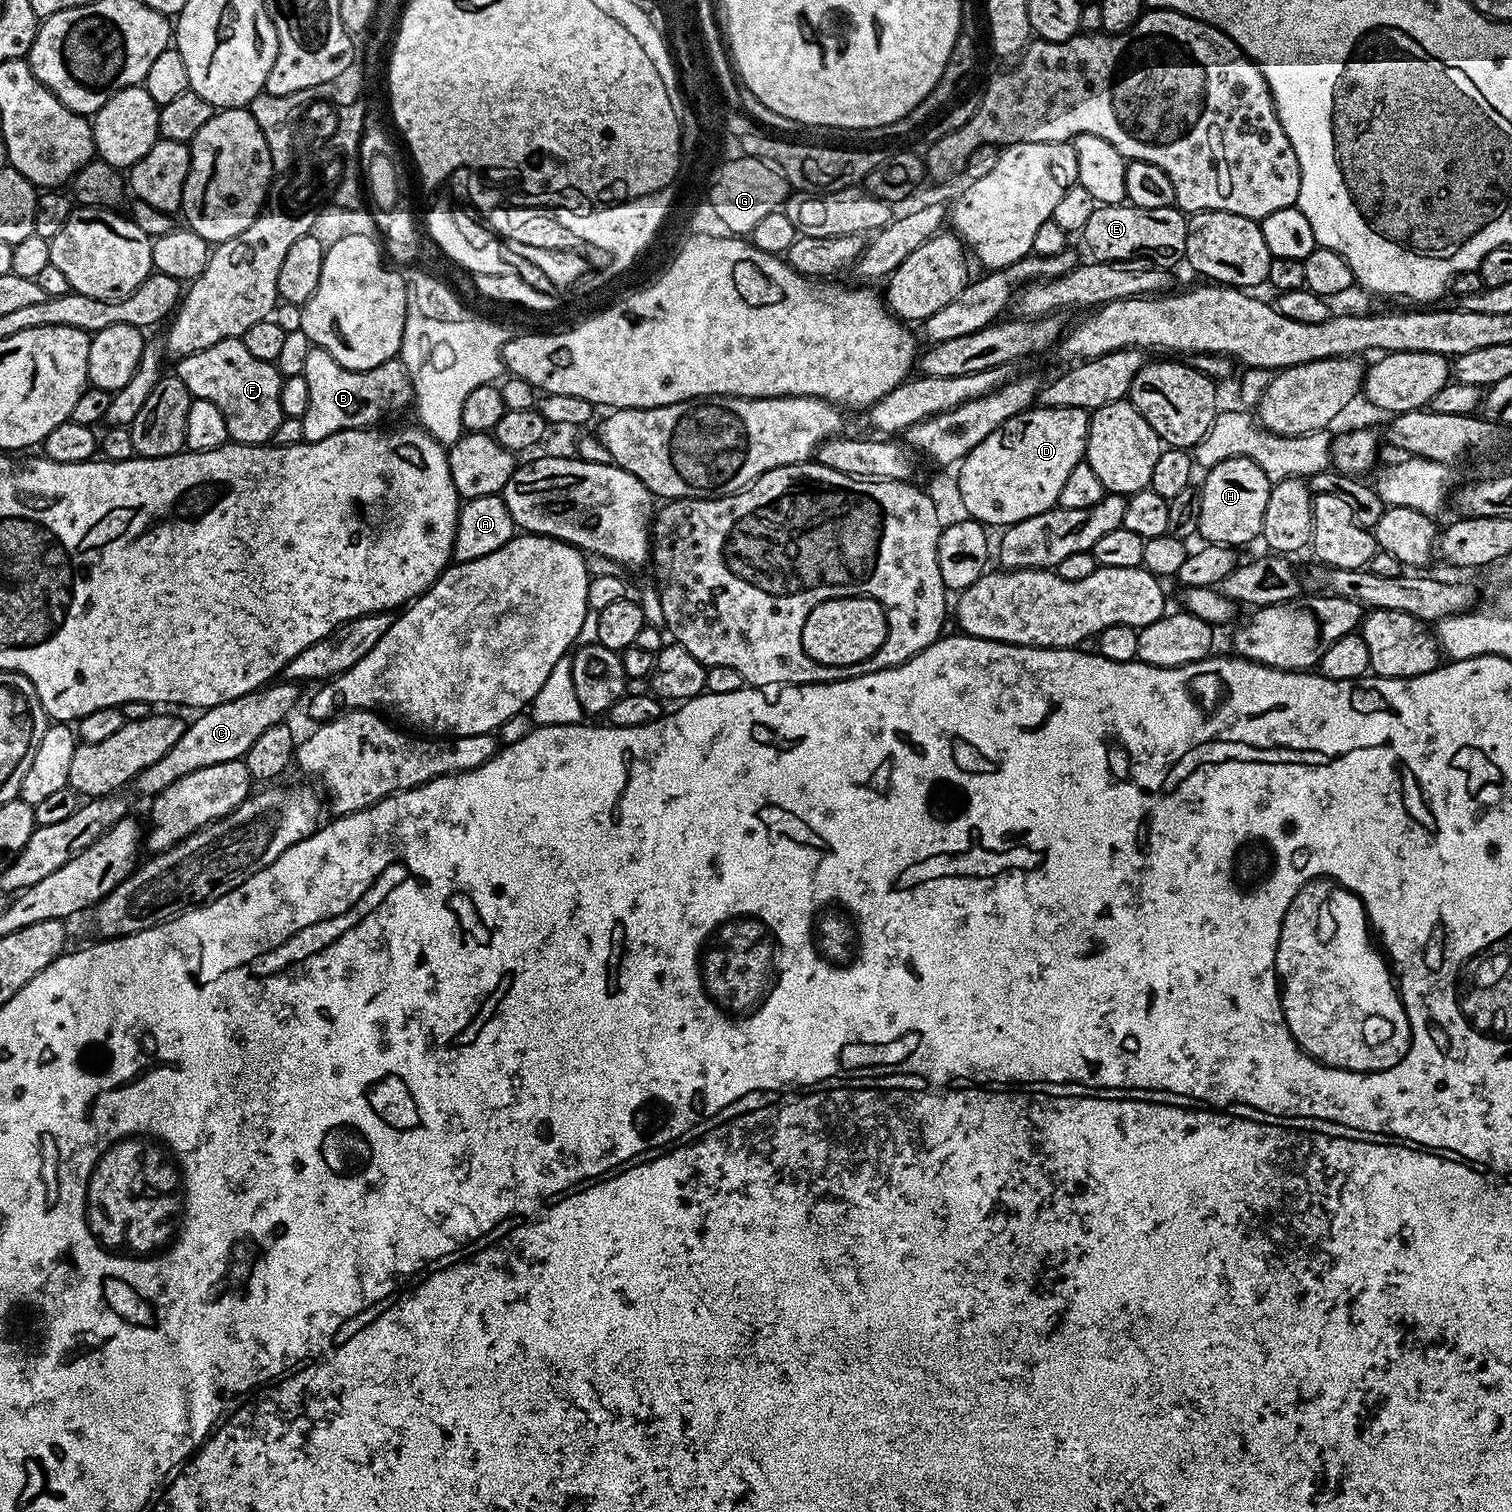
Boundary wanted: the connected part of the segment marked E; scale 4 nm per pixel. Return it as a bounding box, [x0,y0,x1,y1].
[1082,204,1188,269]

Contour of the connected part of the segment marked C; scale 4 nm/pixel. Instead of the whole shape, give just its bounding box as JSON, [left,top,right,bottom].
[134,681,299,798]

